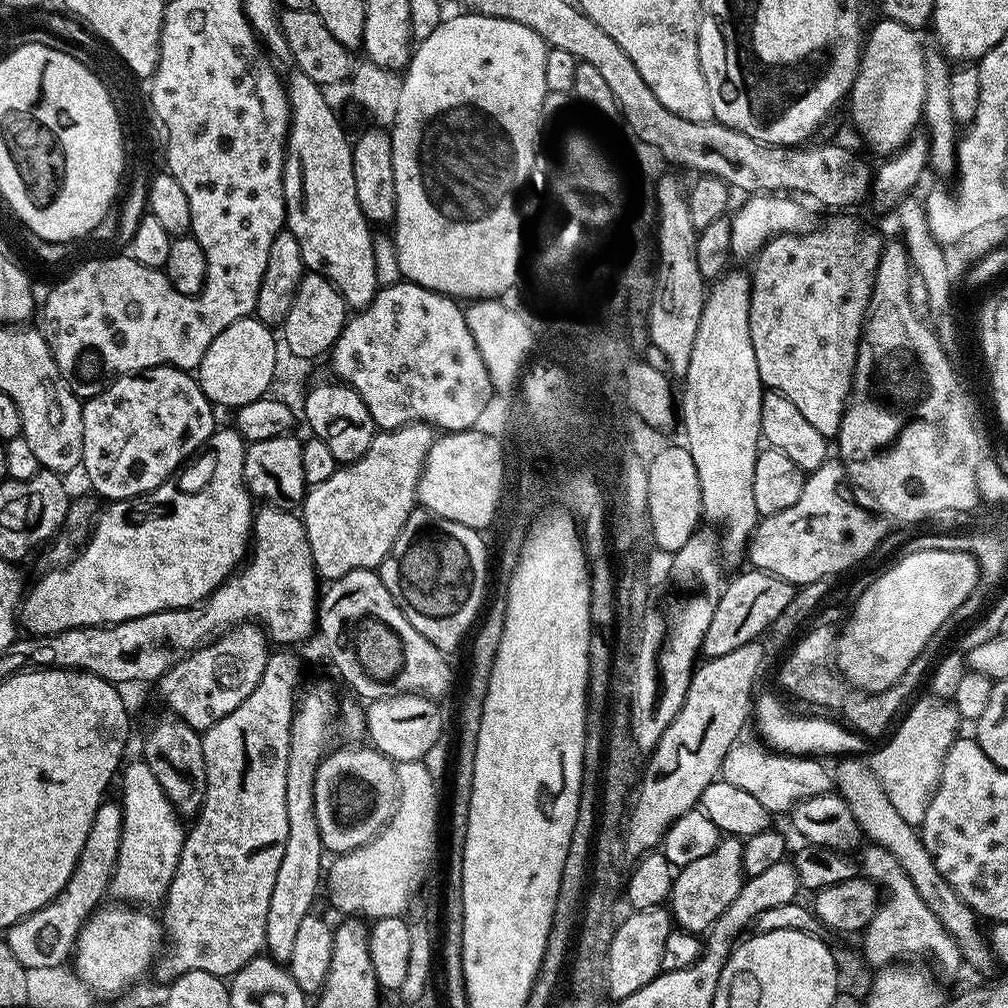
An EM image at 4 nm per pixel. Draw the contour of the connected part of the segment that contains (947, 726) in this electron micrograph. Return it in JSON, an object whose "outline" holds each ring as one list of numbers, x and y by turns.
{"outline":[[917,699,903,713,891,735,883,741,885,744,876,753,873,751,866,760,868,768,881,784,891,805,898,810,899,817,913,826,919,826,926,818,926,810,930,810,930,798,934,798,936,787,940,785,944,759,950,746,961,735,962,727,955,704,927,699]]}

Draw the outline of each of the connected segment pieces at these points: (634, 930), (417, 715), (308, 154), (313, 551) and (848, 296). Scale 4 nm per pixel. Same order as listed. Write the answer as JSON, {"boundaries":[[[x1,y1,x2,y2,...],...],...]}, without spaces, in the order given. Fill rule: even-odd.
{"boundaries":[[[667,907,632,910,627,914,629,916,625,920,623,917,616,925,604,967,606,996,612,1002,628,998,635,991,642,990,661,973,662,945,666,942,666,934,674,931,674,921]],[[407,692,401,696,391,696,385,700,374,700,366,708,366,736,369,736,371,747,381,752,393,762,401,760,424,760,427,752,440,740,440,731,444,720,440,717,440,708,435,699,421,696,419,692]],[[295,70,286,76,288,105,292,122,288,125,288,150,284,158,284,215,286,228,298,238,302,246,302,262,305,269,326,278,340,291,349,309,359,310,370,306,378,291,375,278,374,232,358,206,358,194,354,194,353,141,348,140,330,101,324,97,325,89,315,84,306,74]],[[408,424,404,428,377,431,370,450,353,464,337,467,326,482,318,482,307,489,302,505,302,519,306,538,310,542,310,554,316,563,316,574,321,581,331,582,359,568,379,569,394,546,408,515,418,504,416,487,434,439,431,424]],[[832,214,828,221,821,228,809,227,806,232,787,232,784,236,775,236,768,241,754,257,756,269,751,269,752,293,750,294,750,342,754,344,754,358,758,361,758,374,765,389,773,392,781,392,794,406,798,406,802,418,818,430,818,434,832,438,840,431,840,419,844,413,844,407,848,404,848,396,852,393,852,379,856,369,856,355,860,345,860,334,864,331,864,317,868,315,868,304,872,293,874,274,878,270,880,261,880,249,882,239,876,232,871,232,866,225,852,214]]]}

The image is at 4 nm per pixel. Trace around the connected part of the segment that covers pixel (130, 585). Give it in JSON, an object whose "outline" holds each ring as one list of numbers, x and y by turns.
{"outline":[[220,426,220,427,217,427,217,428,216,428,216,429,215,429,215,431,213,431,213,433,212,433,212,437,210,437,210,439,208,439,208,442,207,442,207,447,208,447,208,448,209,448,209,449,211,449,211,448,212,448,212,452,213,452,213,454,214,454,214,455,216,455,216,456,217,456,217,460,216,460,216,461,214,461,214,462,213,462,213,464,212,464,212,468,213,468,213,470,214,470,214,471,216,471,216,472,229,472,229,474,230,474,230,475,232,475,232,476,233,476,233,480,232,480,232,481,228,481,228,480,224,480,224,481,220,481,220,476,219,476,219,474,218,474,218,473,216,473,216,472,212,472,212,473,210,473,210,474,209,474,209,476,208,476,208,481,206,481,206,482,205,482,205,484,204,484,204,485,202,485,202,486,201,486,201,488,200,488,200,489,198,489,198,490,197,490,197,492,183,492,183,490,182,490,182,489,180,489,180,488,175,488,175,486,174,486,174,484,175,484,175,483,172,483,172,482,169,482,169,483,166,483,166,484,163,484,163,485,162,485,162,486,158,486,158,487,157,487,157,488,155,488,155,489,154,489,154,490,150,490,150,491,149,491,149,492,147,492,147,493,146,493,146,494,142,494,142,495,141,495,141,496,135,496,135,497,134,497,134,498,126,498,126,499,125,499,125,500,113,500,113,501,111,501,111,503,109,503,109,504,108,504,108,505,107,505,107,507,108,507,108,509,106,509,106,510,105,510,105,512,104,512,104,513,102,513,102,514,101,514,101,516,100,516,100,517,98,517,98,516,99,516,99,515,97,515,97,516,96,516,96,517,95,517,95,520,96,520,96,519,97,519,97,520,96,520,96,525,94,525,94,526,93,526,93,528,92,528,92,533,90,533,90,534,89,534,89,536,88,536,88,541,86,541,86,542,85,542,85,544,84,544,84,549,82,549,82,550,81,550,81,552,80,552,80,553,78,553,78,554,77,554,77,556,76,556,76,557,74,557,74,558,73,558,73,560,72,560,72,561,70,561,70,562,69,562,69,564,68,564,68,565,66,565,66,566,65,566,65,568,52,568,52,569,50,569,50,570,49,570,49,572,48,572,48,573,46,573,46,574,45,574,45,576,44,576,44,577,42,577,42,578,41,578,41,580,40,580,40,581,38,581,38,582,37,582,37,584,36,584,36,585,34,585,34,586,33,586,33,588,32,588,32,585,31,585,31,587,29,587,29,588,28,588,28,589,27,589,27,592,26,592,26,595,25,595,25,597,24,597,24,599,23,599,23,601,22,601,22,603,21,603,21,605,20,605,20,610,19,610,19,613,18,613,18,624,19,624,19,627,20,627,20,628,21,628,21,629,23,629,23,631,24,631,24,628,25,628,25,630,26,630,26,631,28,631,28,632,25,632,25,633,27,633,27,635,28,635,28,636,29,636,29,637,34,637,34,636,49,636,49,635,50,635,50,634,58,634,58,633,59,633,59,632,65,632,65,631,66,631,66,630,70,630,70,629,71,629,71,628,102,628,102,627,105,627,105,626,107,626,107,625,110,625,110,624,121,624,121,623,122,623,122,622,126,622,126,621,127,621,127,620,133,620,133,619,134,619,134,618,142,618,142,617,143,617,143,616,145,616,145,615,146,615,146,614,154,614,154,613,155,613,155,612,165,612,165,611,166,611,166,610,174,610,174,609,175,609,175,608,194,608,194,607,196,607,196,605,197,605,197,604,201,604,201,603,202,603,202,601,204,601,204,600,205,600,205,598,207,598,207,597,208,597,208,596,209,596,209,594,211,594,211,593,212,593,212,591,213,591,213,590,215,590,215,588,221,588,221,587,222,587,222,585,224,585,224,583,226,583,226,582,227,582,227,581,228,581,228,578,229,578,229,576,231,576,231,575,233,575,233,573,235,573,235,572,236,572,236,571,237,571,237,569,239,569,239,568,240,568,240,567,241,567,241,565,243,565,243,564,244,564,244,563,245,563,245,560,246,560,246,557,247,557,247,556,248,556,248,555,249,555,249,552,250,552,250,545,251,545,251,543,252,543,252,541,253,541,253,539,254,539,254,537,253,537,253,534,252,534,252,522,253,522,253,519,254,519,254,507,253,507,253,508,252,508,252,504,253,504,253,505,254,505,254,497,253,497,253,495,252,495,252,493,251,493,251,492,249,492,249,491,248,491,248,486,247,486,247,484,245,484,245,483,244,483,244,461,243,461,243,459,244,459,244,450,245,450,245,447,246,447,246,441,245,441,245,440,243,440,243,439,242,439,242,437,241,437,241,436,240,436,240,433,239,433,239,432,237,432,237,431,236,431,236,429,235,429,235,427,232,427,232,426,228,426,228,428,223,428,223,426]]}

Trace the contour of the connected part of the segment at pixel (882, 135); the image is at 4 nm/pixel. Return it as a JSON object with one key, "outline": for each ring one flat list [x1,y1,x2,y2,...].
{"outline":[[883,18,877,19,878,22,872,29,867,29,866,39,862,44,862,51,860,54,860,68,856,71,856,81,852,83,852,90,850,93,850,101,852,100,852,124,856,127,858,135,864,139,864,144,872,152,877,152,877,157,887,158,892,153,897,152,902,145,909,140,917,131,916,123,921,123,924,115,924,99,926,98,926,62,924,61,924,46,925,41,920,40,921,33,915,28,907,28,902,26,902,22,894,22,893,20,885,20]]}

